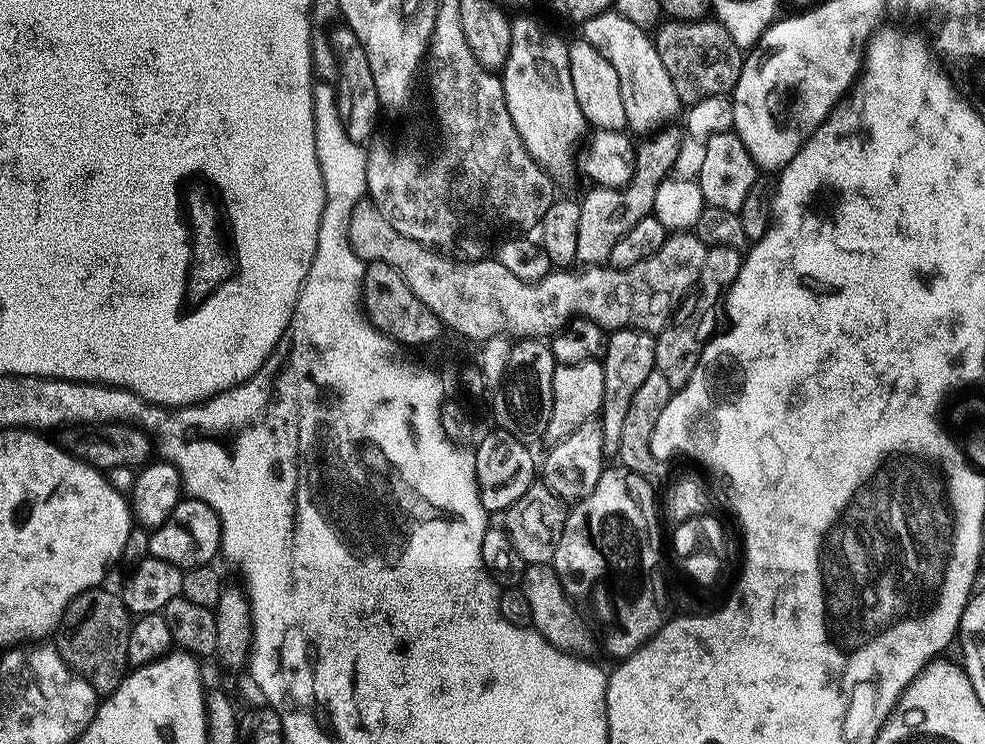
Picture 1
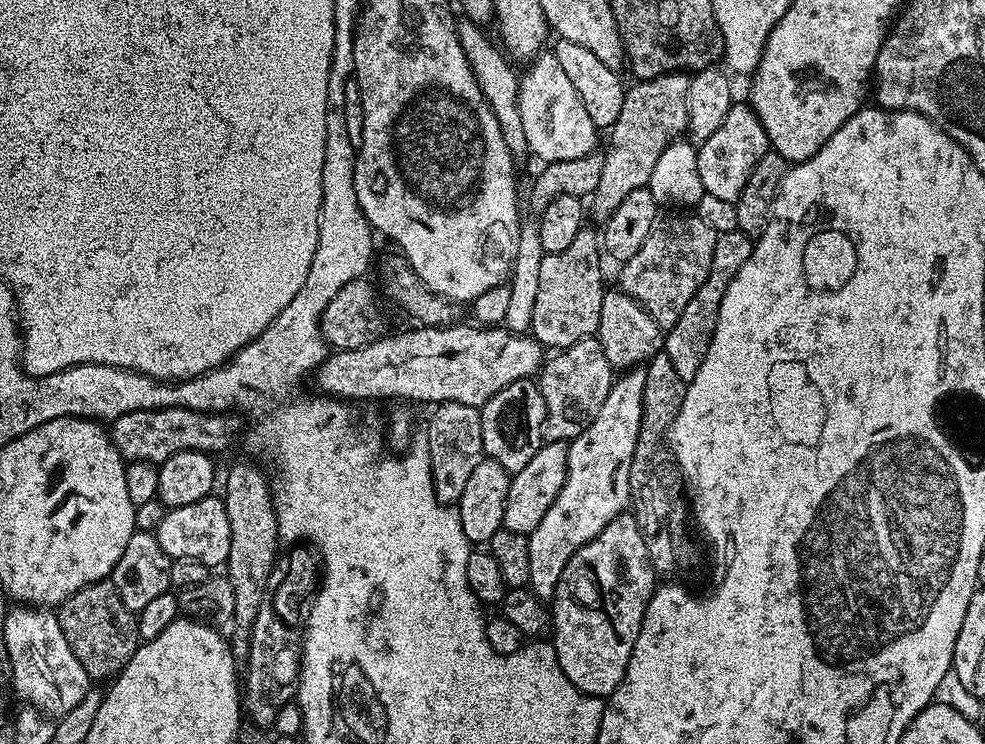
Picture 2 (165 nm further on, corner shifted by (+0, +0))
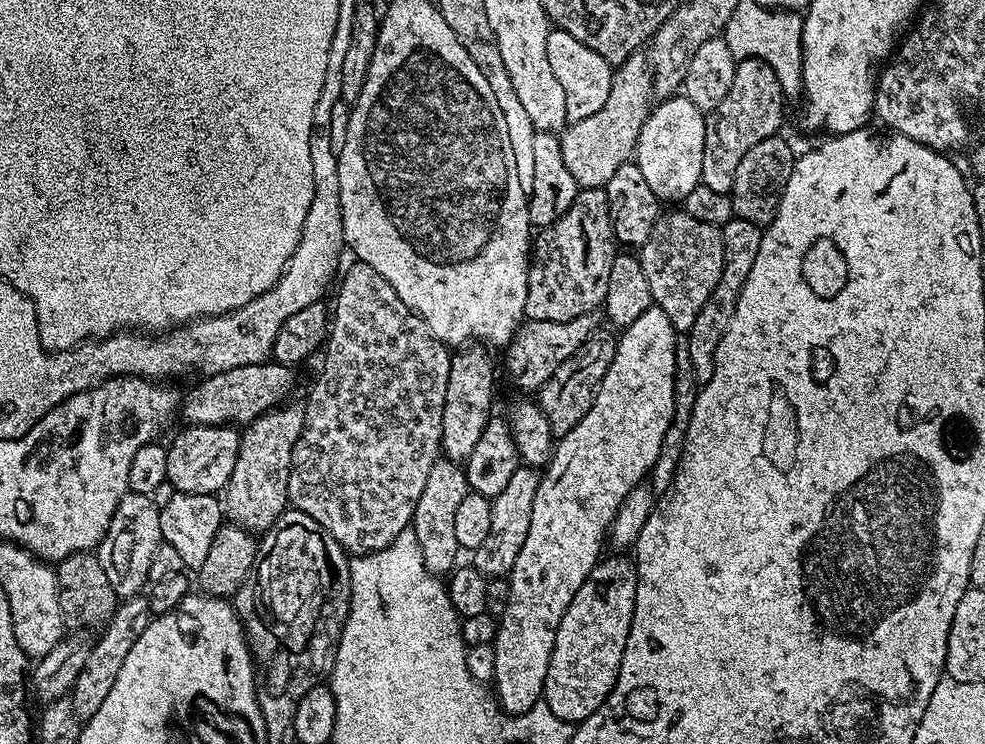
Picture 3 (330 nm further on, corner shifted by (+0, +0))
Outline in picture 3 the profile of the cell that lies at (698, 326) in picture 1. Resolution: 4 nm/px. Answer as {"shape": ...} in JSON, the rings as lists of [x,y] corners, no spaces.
{"shape":[[[730,219],[720,228],[722,234],[722,274],[718,278],[718,286],[706,298],[706,306],[698,310],[698,318],[694,318],[694,326],[686,333],[690,350],[690,366],[696,375],[697,385],[710,382],[716,365],[718,342],[722,342],[722,334],[726,334],[726,326],[730,326],[730,318],[734,314],[734,306],[742,286],[746,286],[746,278],[754,266],[754,258],[758,258],[758,246],[762,246],[764,233],[761,225],[745,220]]]}

